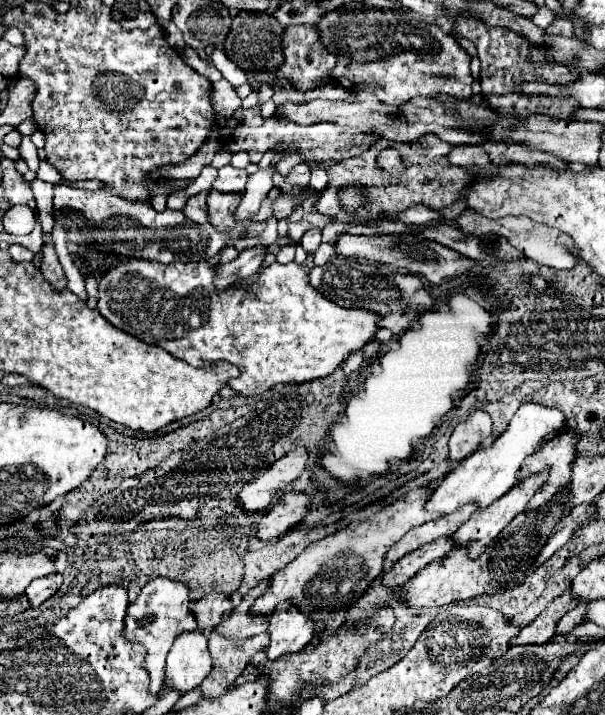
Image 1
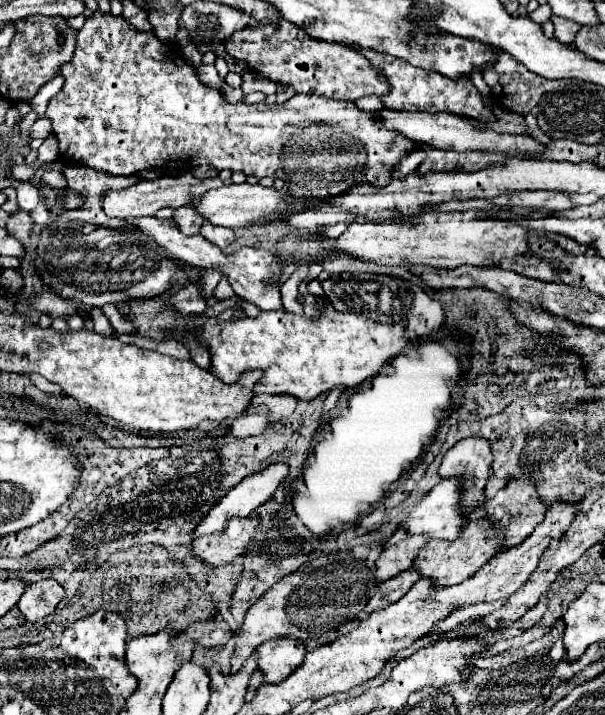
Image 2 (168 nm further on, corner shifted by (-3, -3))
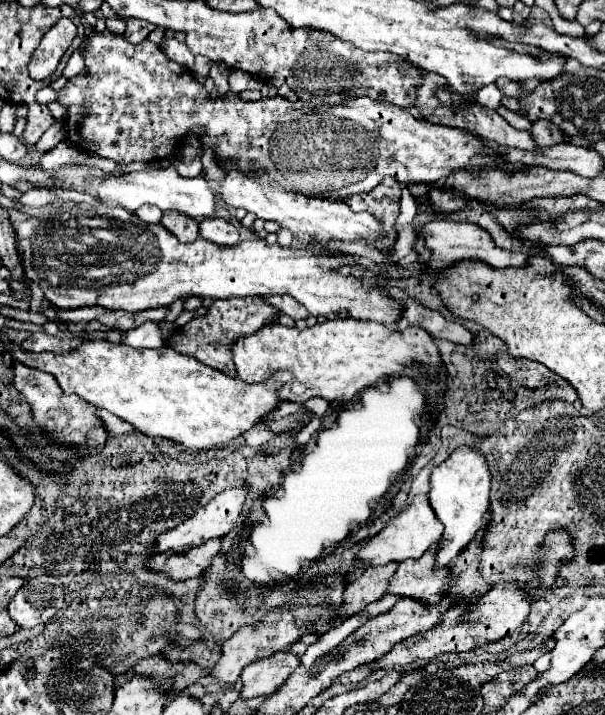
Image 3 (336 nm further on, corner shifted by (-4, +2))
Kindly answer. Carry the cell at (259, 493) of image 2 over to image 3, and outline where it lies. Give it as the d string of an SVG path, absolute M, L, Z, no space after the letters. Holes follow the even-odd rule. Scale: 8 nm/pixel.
M235 487L235 489L227 489L227 491L219 493L219 495L215 495L215 499L209 501L209 503L207 503L205 507L201 507L199 511L195 511L195 515L193 515L191 519L183 521L183 523L177 525L175 529L171 529L171 531L159 535L157 541L155 541L153 553L167 553L167 551L183 553L183 551L189 551L189 549L193 549L193 547L203 545L203 543L209 541L209 539L227 535L227 533L233 529L233 525L235 525L239 513L241 513L241 507L243 507L243 501L245 501L247 493L249 493L247 487L245 487L245 489L243 489L243 487Z

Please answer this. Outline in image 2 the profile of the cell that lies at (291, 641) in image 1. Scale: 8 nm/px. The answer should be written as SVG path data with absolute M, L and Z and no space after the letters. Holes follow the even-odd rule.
M294 638L268 640L258 648L258 668L264 672L264 682L284 680L306 656L306 646Z

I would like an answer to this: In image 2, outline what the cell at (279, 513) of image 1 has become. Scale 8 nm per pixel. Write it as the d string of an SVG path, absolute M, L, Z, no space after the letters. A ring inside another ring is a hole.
M258 516L248 518L234 518L226 524L222 534L218 536L202 536L194 540L194 554L202 558L208 566L224 566L236 562L244 550L248 550L254 532L260 526Z

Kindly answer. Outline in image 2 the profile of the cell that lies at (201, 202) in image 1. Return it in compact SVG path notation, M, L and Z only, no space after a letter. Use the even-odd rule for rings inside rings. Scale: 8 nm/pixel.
M180 206L174 210L174 216L172 220L176 222L176 226L184 232L184 234L198 234L200 228L202 228L202 216L198 216L198 212L194 212L194 208L188 206Z

